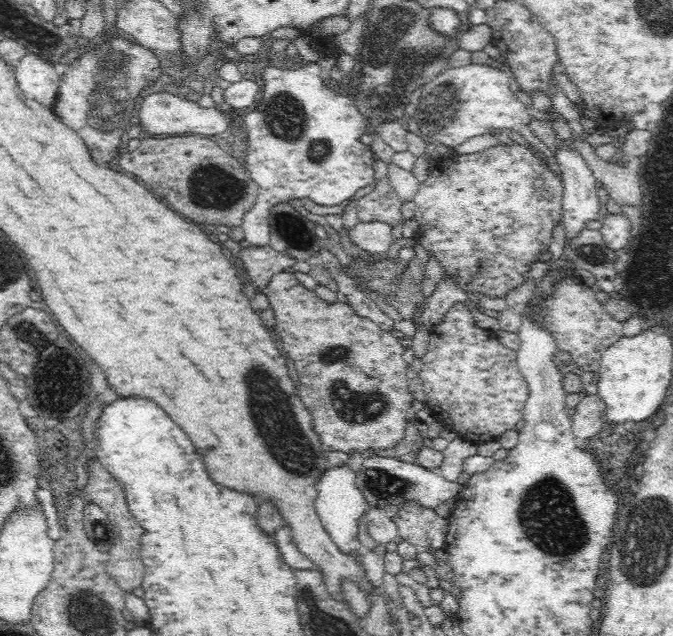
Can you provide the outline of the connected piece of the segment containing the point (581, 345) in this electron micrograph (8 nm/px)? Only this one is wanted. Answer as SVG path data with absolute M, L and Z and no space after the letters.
M574 278L562 280L554 287L551 297L545 302L544 318L548 330L556 338L558 350L568 352L579 371L597 372L600 355L606 346L623 336L623 324L605 312L602 302L596 299L590 287Z

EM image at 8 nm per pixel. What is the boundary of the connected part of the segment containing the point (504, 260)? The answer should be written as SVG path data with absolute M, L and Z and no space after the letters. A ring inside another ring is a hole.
M500 138L496 146L472 156L456 154L430 165L428 178L412 194L416 203L413 220L420 224L414 240L436 258L448 278L456 278L454 282L464 292L504 299L507 292L527 287L524 276L530 264L546 252L554 227L560 223L560 198L562 183L546 161L526 146ZM502 270L506 280L474 278L488 278Z

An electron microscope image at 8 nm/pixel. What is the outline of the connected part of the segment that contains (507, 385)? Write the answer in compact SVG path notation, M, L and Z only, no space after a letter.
M458 302L446 312L440 324L429 329L427 352L420 357L424 365L418 372L430 412L438 418L438 422L444 422L443 428L451 429L471 442L478 438L492 440L494 436L500 437L507 430L514 429L529 394L528 384L517 365L516 352L502 346L491 332L478 327L472 316L474 309L470 302Z

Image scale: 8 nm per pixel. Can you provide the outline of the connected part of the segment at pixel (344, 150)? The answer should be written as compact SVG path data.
M304 61L303 66L264 68L260 102L244 114L248 150L245 158L239 158L246 162L246 173L257 186L256 200L248 212L244 212L241 224L245 239L251 245L269 245L271 236L267 216L276 204L288 203L294 198L310 198L322 206L344 206L344 202L352 199L358 190L376 179L370 165L376 155L372 147L360 142L369 122L353 100L328 90L319 72L319 63L311 61Z

